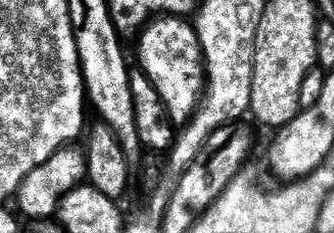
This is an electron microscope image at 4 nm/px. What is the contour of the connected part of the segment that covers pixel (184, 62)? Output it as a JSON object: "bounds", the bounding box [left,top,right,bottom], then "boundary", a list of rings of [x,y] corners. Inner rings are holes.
{"bounds":[138,17,208,125],"boundary":[[[182,17],[155,18],[141,32],[140,40],[142,39],[142,44],[138,47],[138,55],[142,58],[142,64],[140,64],[141,70],[145,72],[152,86],[155,87],[156,93],[162,98],[163,105],[170,116],[170,122],[174,125],[188,124],[194,118],[194,115],[197,114],[207,93],[208,72],[204,66],[202,45],[199,42],[197,30],[191,24],[190,28],[186,23],[189,22]]]}

